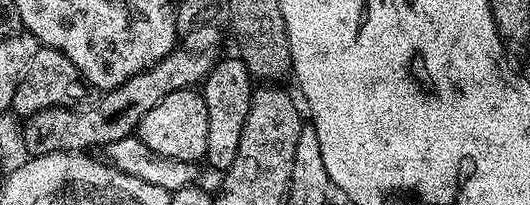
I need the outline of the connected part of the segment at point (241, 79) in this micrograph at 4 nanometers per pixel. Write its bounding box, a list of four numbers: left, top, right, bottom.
[200,58,252,170]

